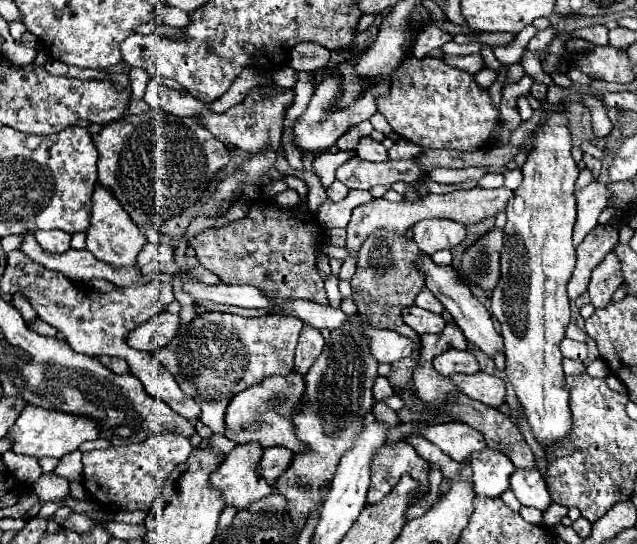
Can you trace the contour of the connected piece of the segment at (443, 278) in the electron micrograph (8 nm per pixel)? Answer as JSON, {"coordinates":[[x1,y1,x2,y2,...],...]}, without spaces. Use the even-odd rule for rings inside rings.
{"coordinates":[[429,256,423,258,423,262,419,262,419,266,423,266,423,272,427,274,427,282,425,286,441,300,441,304,445,306,445,310,453,316,453,320,457,322,457,326,463,330,465,338,469,342,473,342,475,346,479,346,487,356,495,356,497,352,505,352,503,348,503,336,495,330,493,326,493,320,491,320,491,314,487,312,487,308,471,294,471,290,463,284,457,282,455,278,455,268,453,266,435,266,431,262]]}

